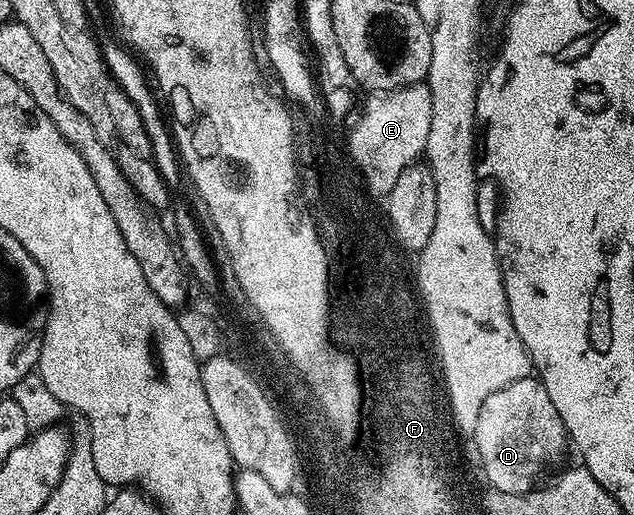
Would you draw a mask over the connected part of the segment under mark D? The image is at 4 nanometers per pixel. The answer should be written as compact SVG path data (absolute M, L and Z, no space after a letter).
M535 376L523 377L494 391L482 411L478 411L476 431L488 475L500 489L527 489L532 481L541 482L543 473L560 457L560 448L566 445L564 424L550 403L550 394Z

